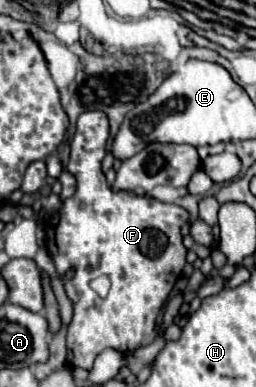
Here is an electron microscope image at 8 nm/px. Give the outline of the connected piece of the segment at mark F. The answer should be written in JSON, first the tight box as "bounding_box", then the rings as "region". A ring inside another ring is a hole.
{"bounding_box":[44,111,189,369],"region":[[[87,111],[77,119],[75,137],[71,141],[71,157],[67,171],[77,179],[77,191],[65,201],[61,211],[44,225],[47,233],[47,251],[53,257],[57,275],[63,277],[73,269],[73,277],[65,281],[67,297],[73,303],[73,321],[67,327],[67,363],[71,367],[93,369],[95,357],[103,349],[117,349],[123,355],[133,353],[139,347],[153,343],[159,337],[157,317],[163,309],[165,299],[169,297],[177,277],[183,271],[187,249],[181,241],[181,225],[189,221],[189,213],[179,205],[167,205],[153,197],[139,197],[125,191],[113,191],[105,175],[101,173],[101,161],[105,157],[105,145],[109,139],[109,121],[101,111]],[[99,275],[111,277],[111,291],[107,299],[101,299],[91,287],[89,281]]]}

